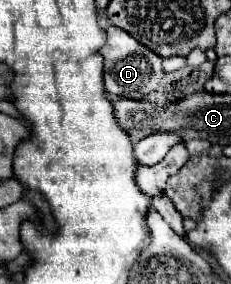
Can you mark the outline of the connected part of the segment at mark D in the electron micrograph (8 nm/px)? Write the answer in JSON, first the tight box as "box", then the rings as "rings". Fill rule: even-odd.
{"box":[103,25,165,101],"rings":[[[115,25],[107,27],[107,45],[103,47],[103,57],[105,57],[105,89],[117,97],[125,99],[137,99],[141,101],[147,97],[151,91],[159,89],[165,71],[163,71],[163,57],[151,51],[149,47],[143,47],[137,39],[133,39],[125,29],[119,29]]]}

